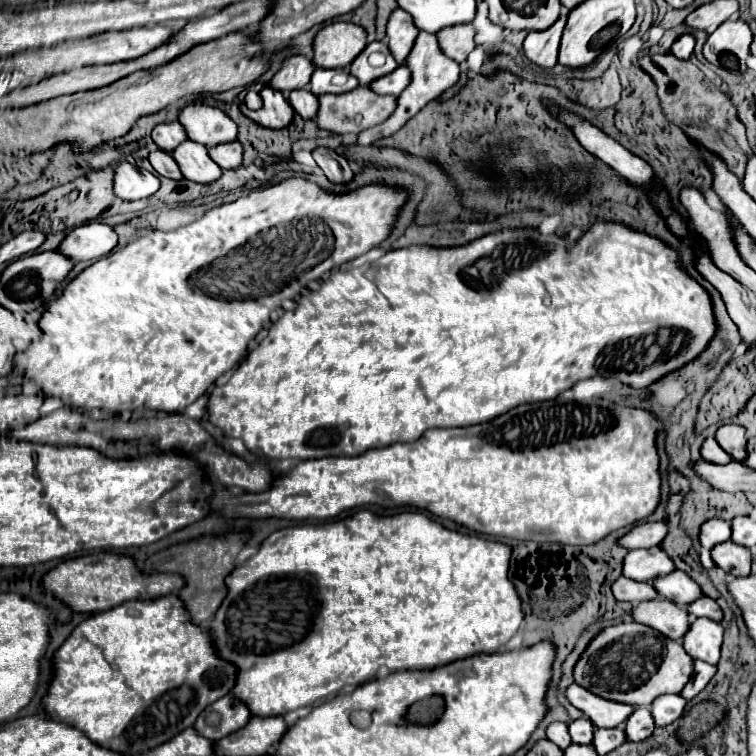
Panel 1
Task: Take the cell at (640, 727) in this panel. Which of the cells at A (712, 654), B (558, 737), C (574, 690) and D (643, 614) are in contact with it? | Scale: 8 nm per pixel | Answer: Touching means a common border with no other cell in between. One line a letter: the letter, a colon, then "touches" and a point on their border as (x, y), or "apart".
A: apart
B: apart
C: touches (629, 716)
D: apart

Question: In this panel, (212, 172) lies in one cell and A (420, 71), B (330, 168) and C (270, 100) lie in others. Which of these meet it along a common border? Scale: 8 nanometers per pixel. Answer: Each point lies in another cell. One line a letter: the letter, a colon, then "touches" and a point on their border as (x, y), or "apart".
A: apart
B: apart
C: apart

